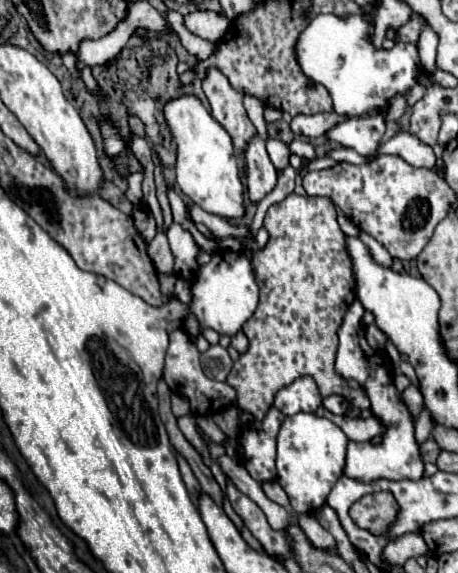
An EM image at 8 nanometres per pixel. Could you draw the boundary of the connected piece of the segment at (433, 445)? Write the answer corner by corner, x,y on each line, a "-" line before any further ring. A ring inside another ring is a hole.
429,438
425,444
421,444
419,448
421,448
421,458
423,458
423,462
435,462
437,456
439,456
439,452
441,452
441,448
437,446
437,442
431,440
431,438

